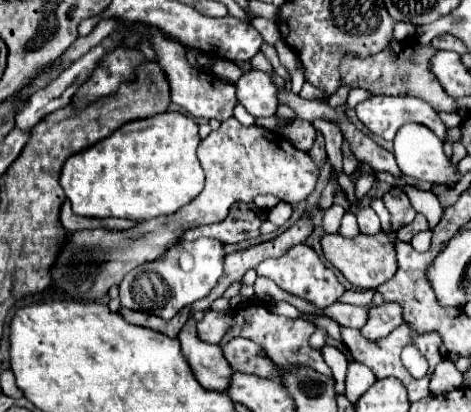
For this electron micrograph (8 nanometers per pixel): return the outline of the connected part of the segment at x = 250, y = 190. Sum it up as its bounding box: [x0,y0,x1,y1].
[52,117,320,301]

